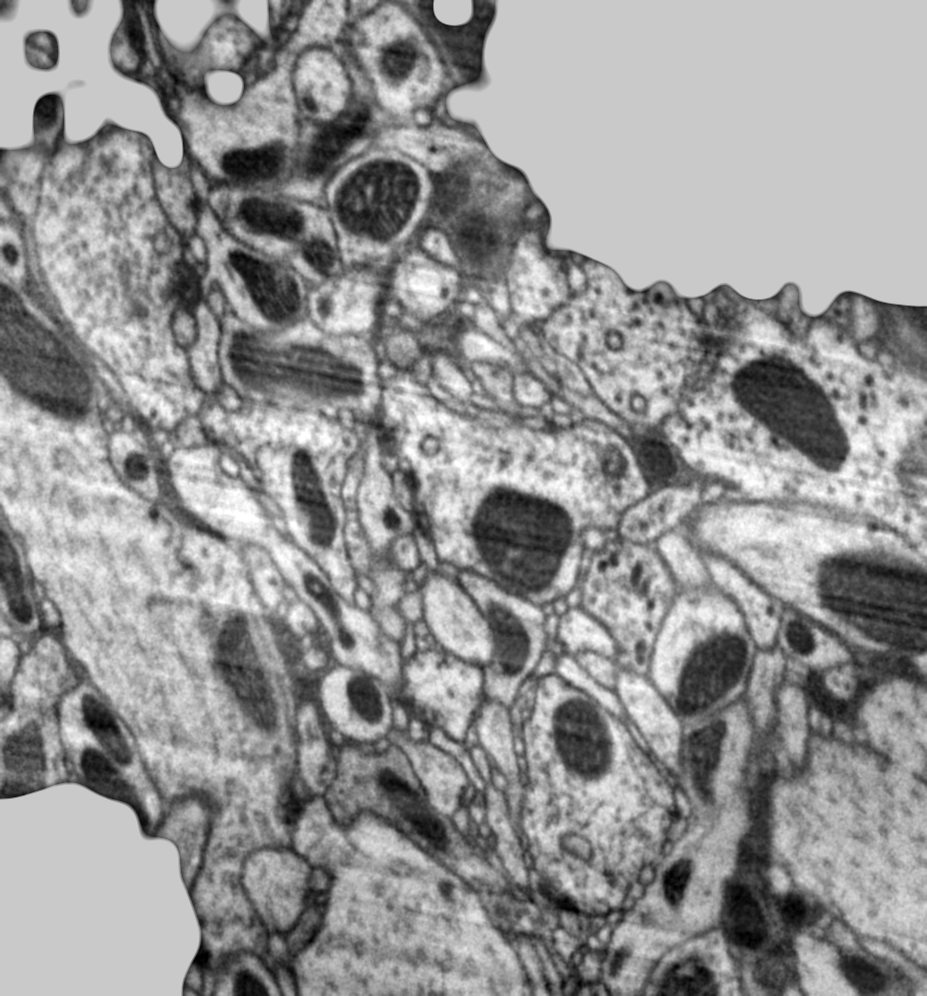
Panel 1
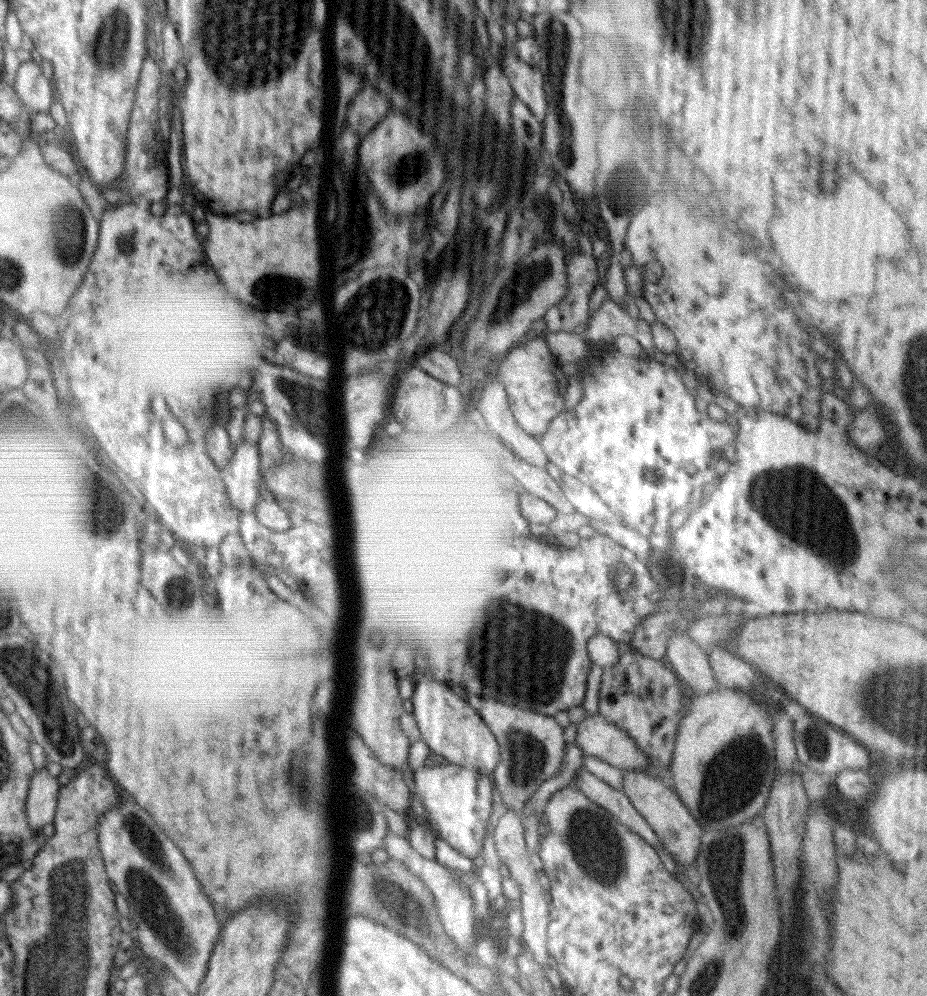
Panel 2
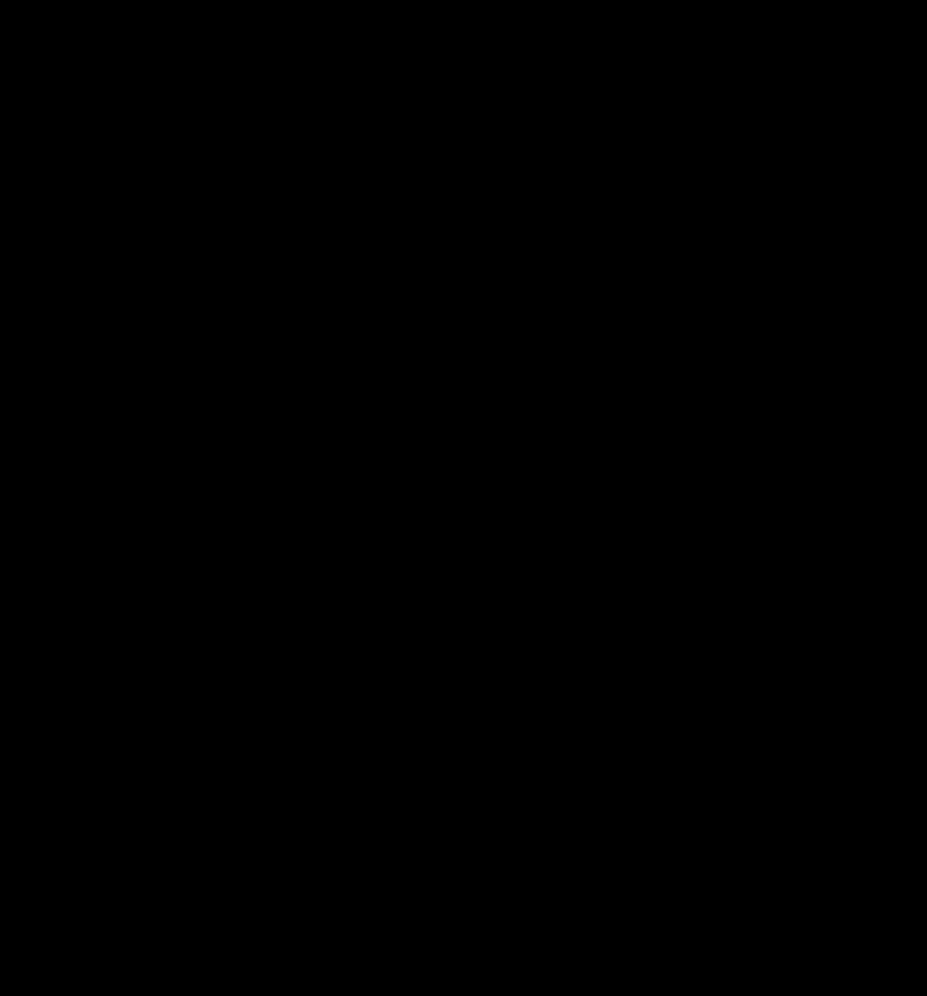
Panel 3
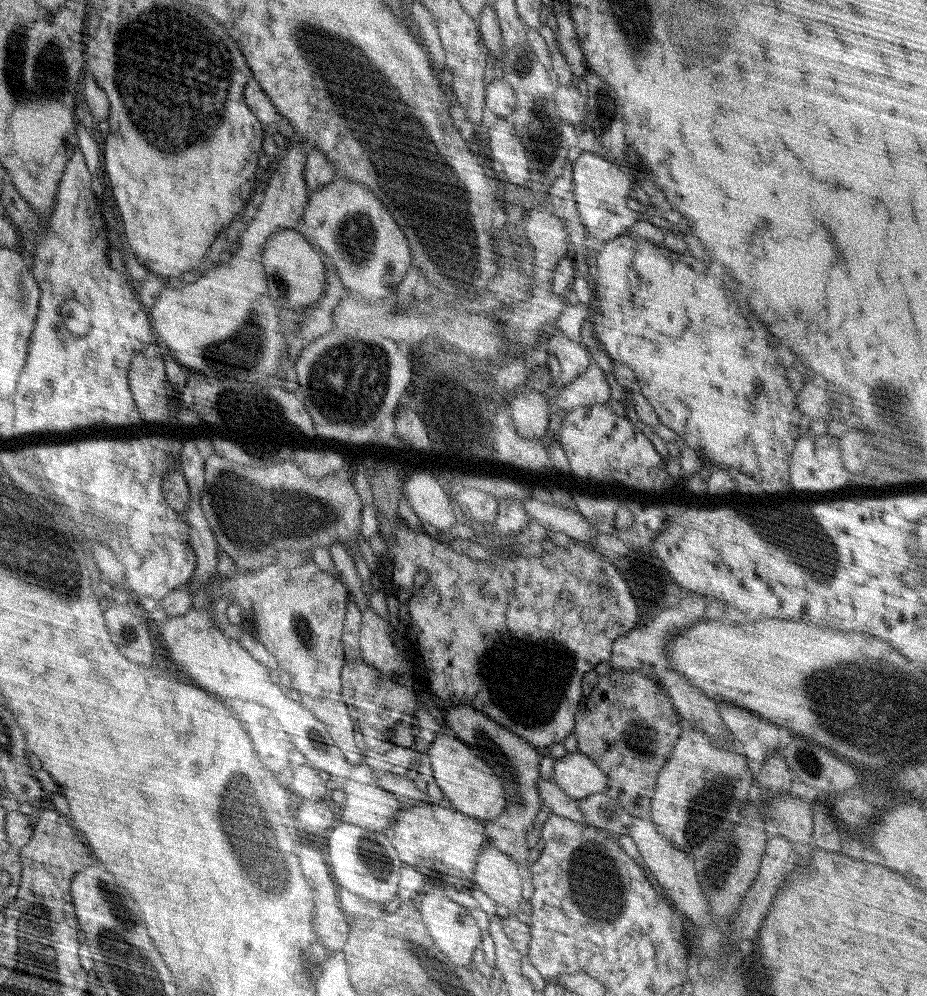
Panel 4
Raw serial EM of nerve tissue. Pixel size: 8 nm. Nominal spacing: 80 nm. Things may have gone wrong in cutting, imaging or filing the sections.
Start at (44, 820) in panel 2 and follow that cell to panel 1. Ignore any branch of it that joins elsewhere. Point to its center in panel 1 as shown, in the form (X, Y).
(8, 655)

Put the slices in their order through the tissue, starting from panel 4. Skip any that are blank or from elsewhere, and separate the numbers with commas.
4, 1, 2

